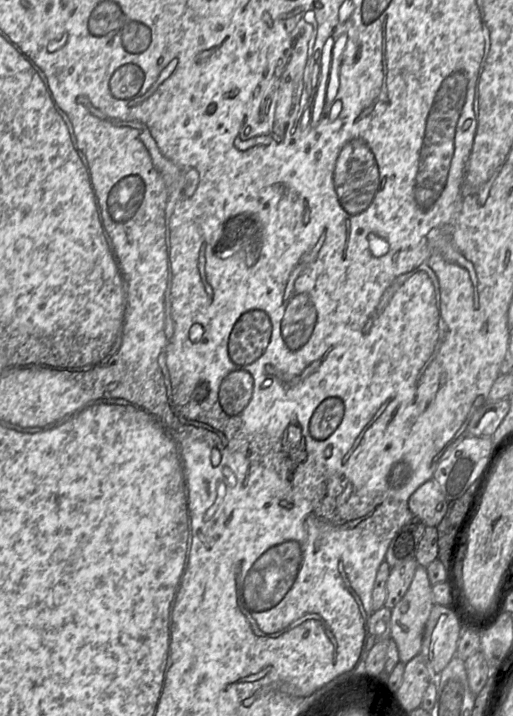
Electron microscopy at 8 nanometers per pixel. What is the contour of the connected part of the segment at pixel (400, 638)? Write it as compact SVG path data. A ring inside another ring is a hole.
M418 566L407 592L391 610L390 638L397 645L399 661L403 664L420 654L424 628L434 605L431 590L426 568Z

